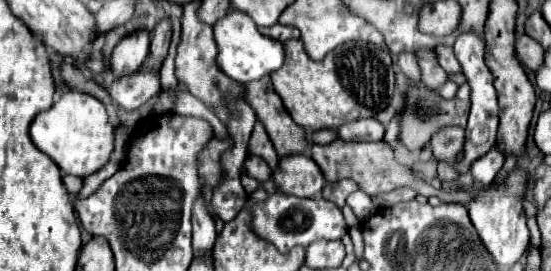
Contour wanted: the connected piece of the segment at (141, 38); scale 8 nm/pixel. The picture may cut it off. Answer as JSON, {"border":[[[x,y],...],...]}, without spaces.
{"border":[[[135,29],[121,37],[111,53],[111,73],[125,77],[135,73],[149,55],[151,33],[147,29]]]}

